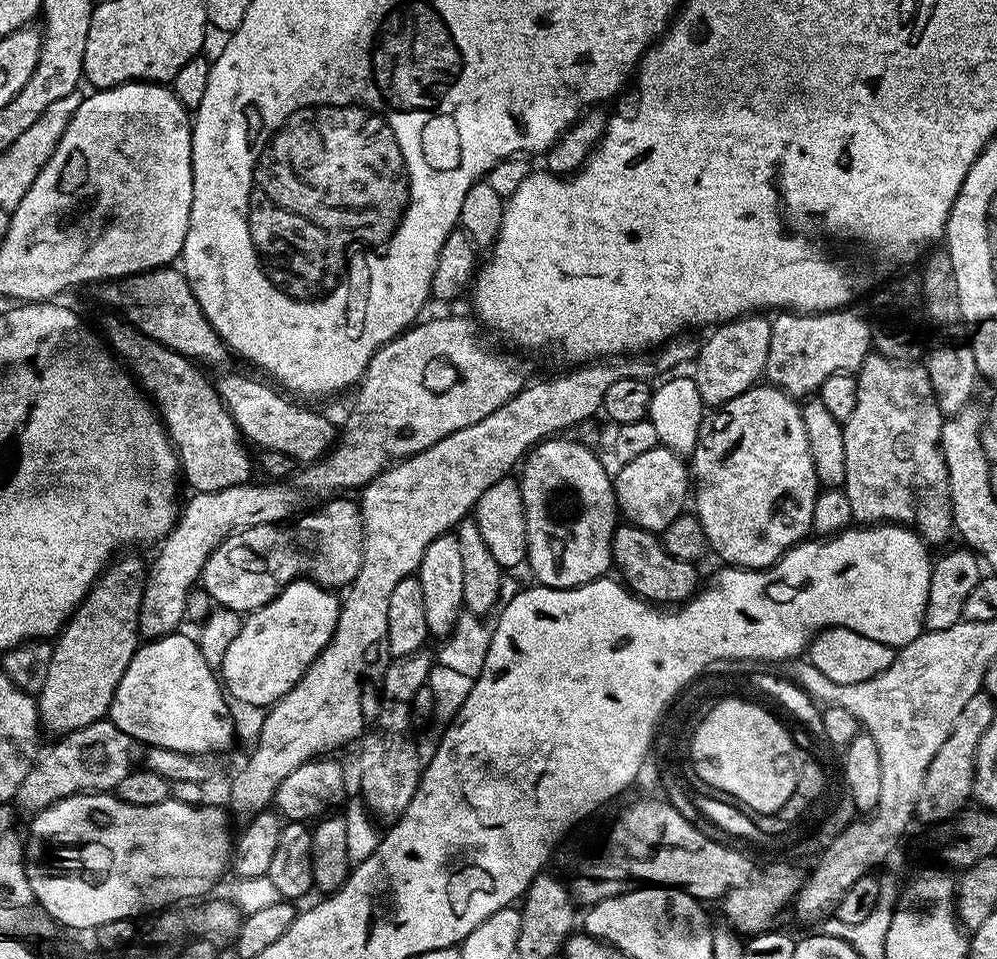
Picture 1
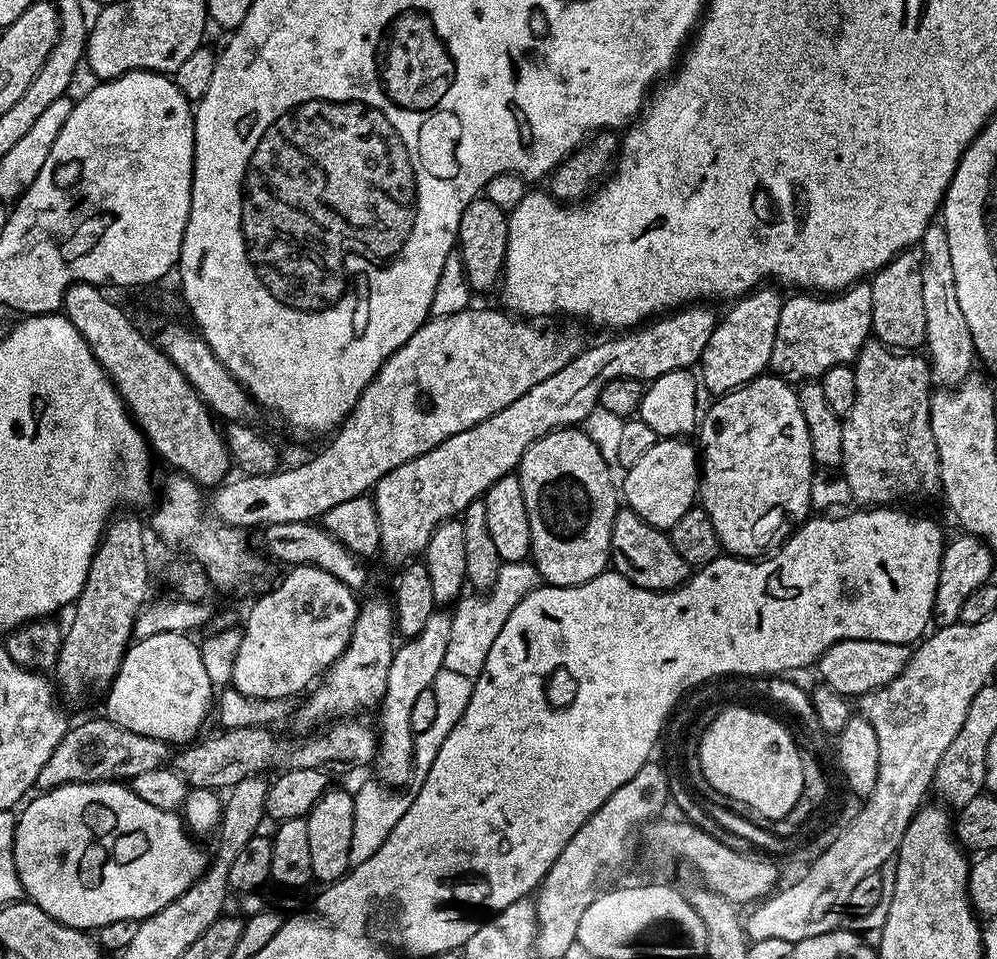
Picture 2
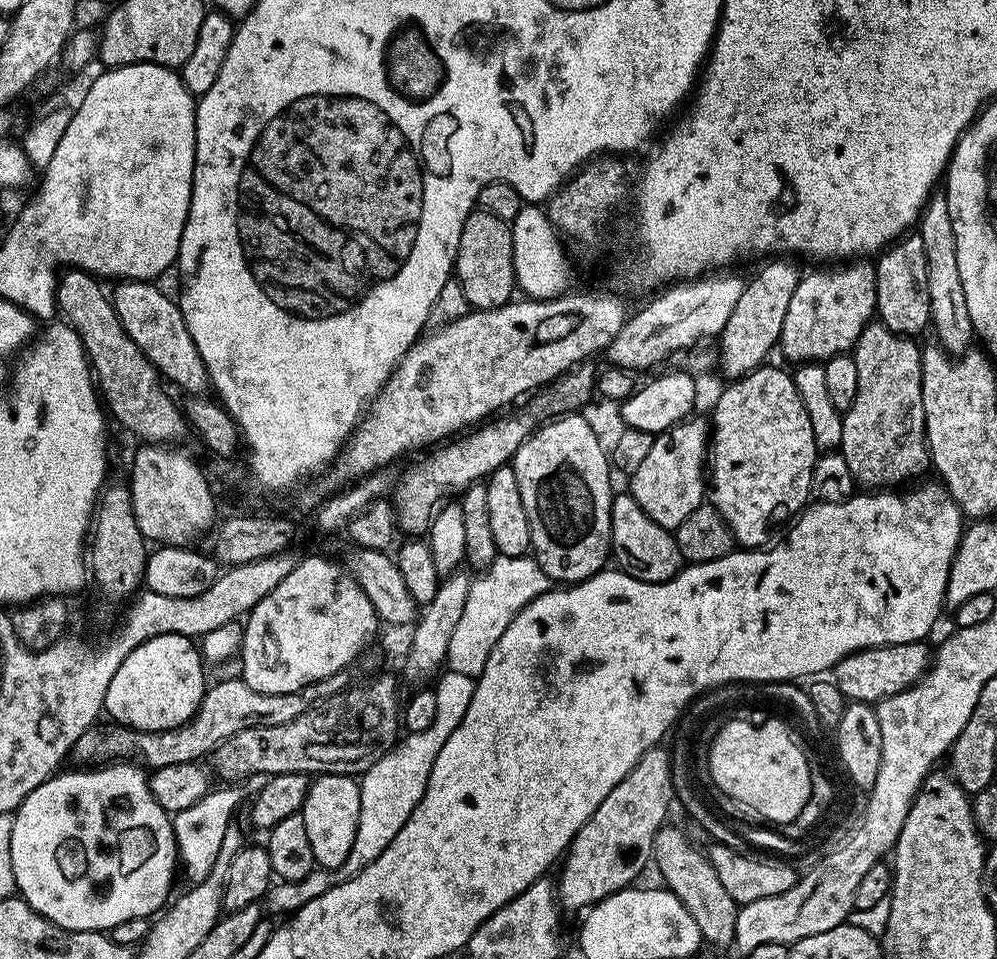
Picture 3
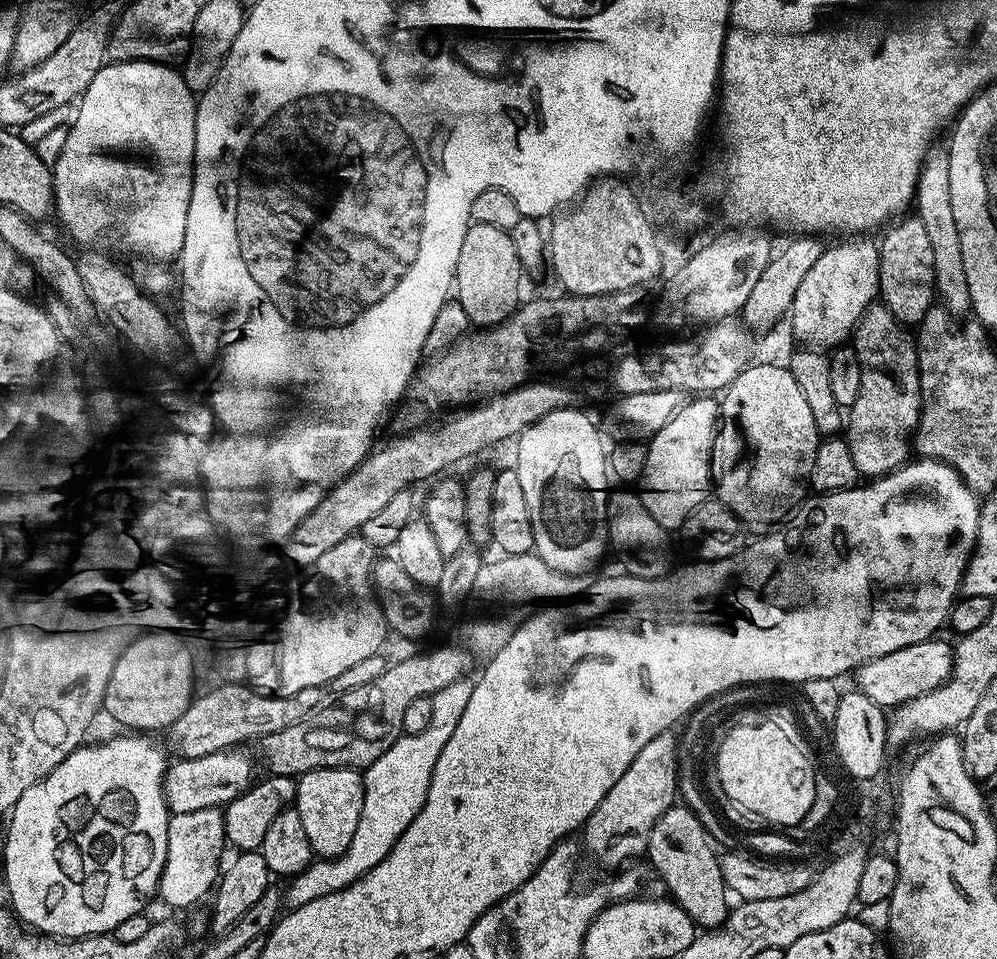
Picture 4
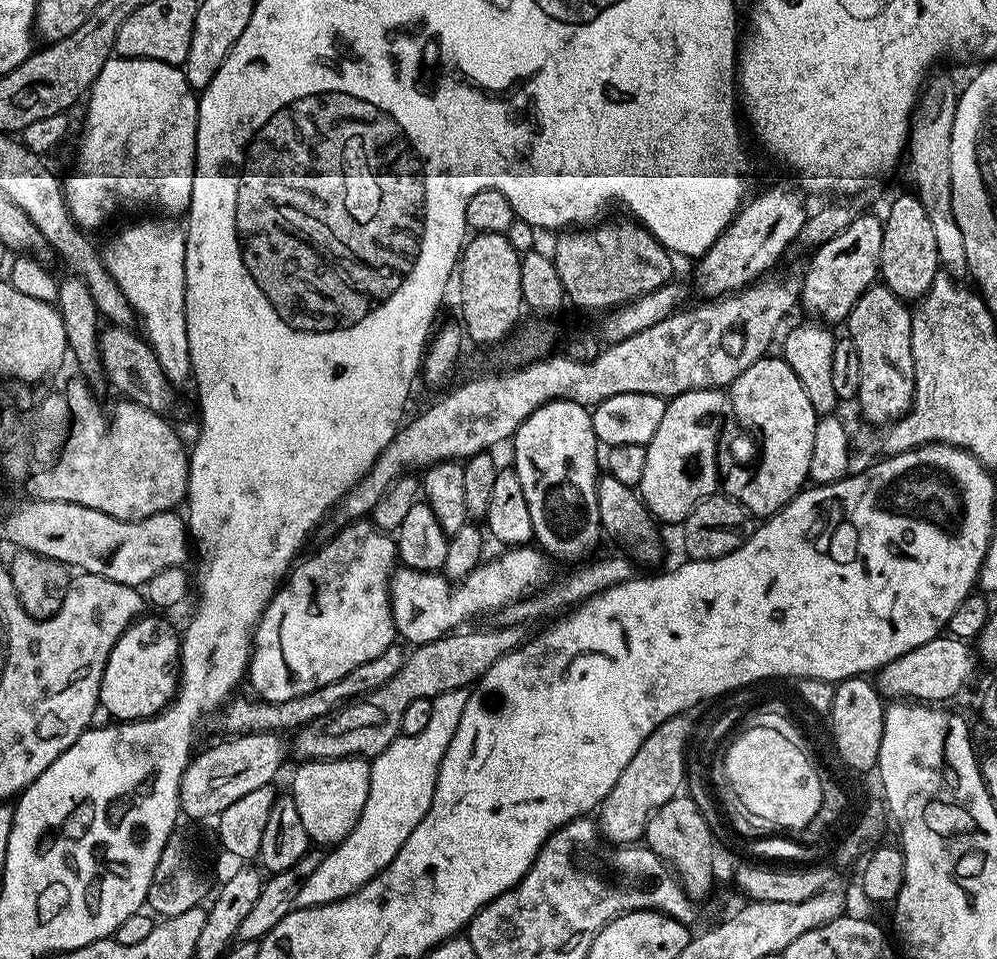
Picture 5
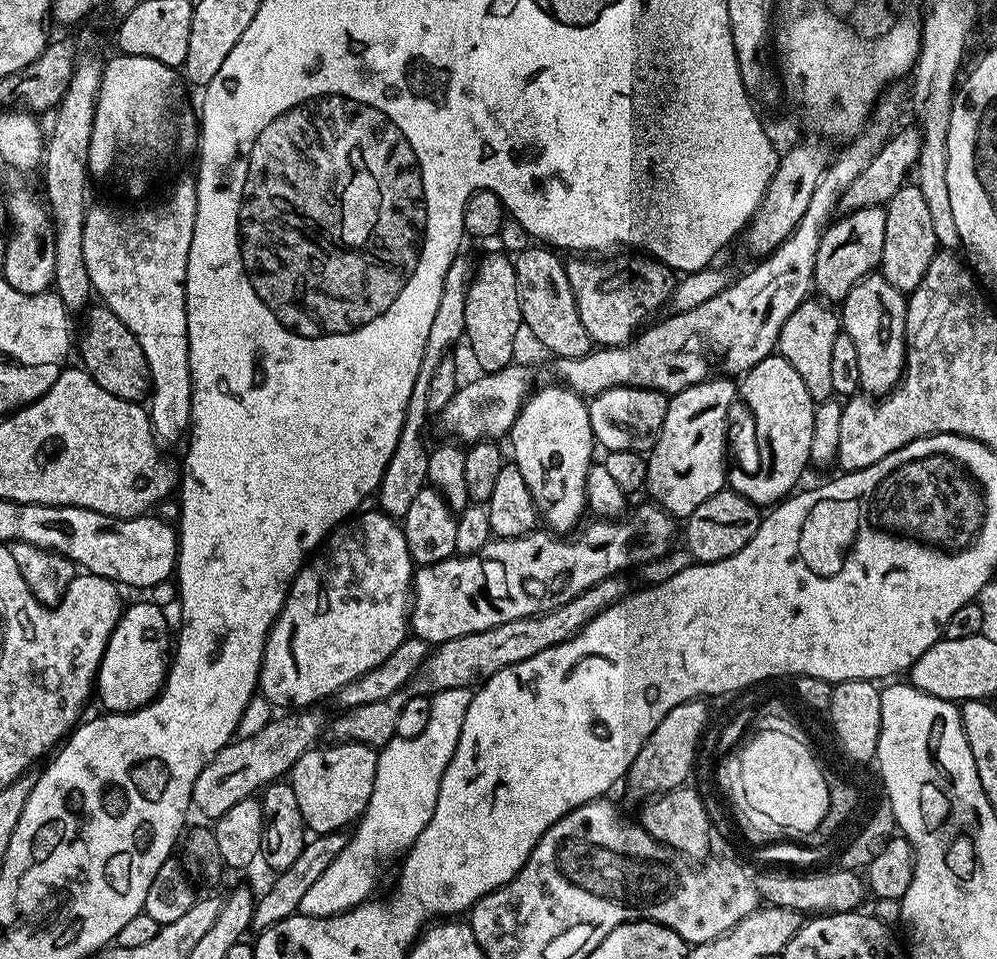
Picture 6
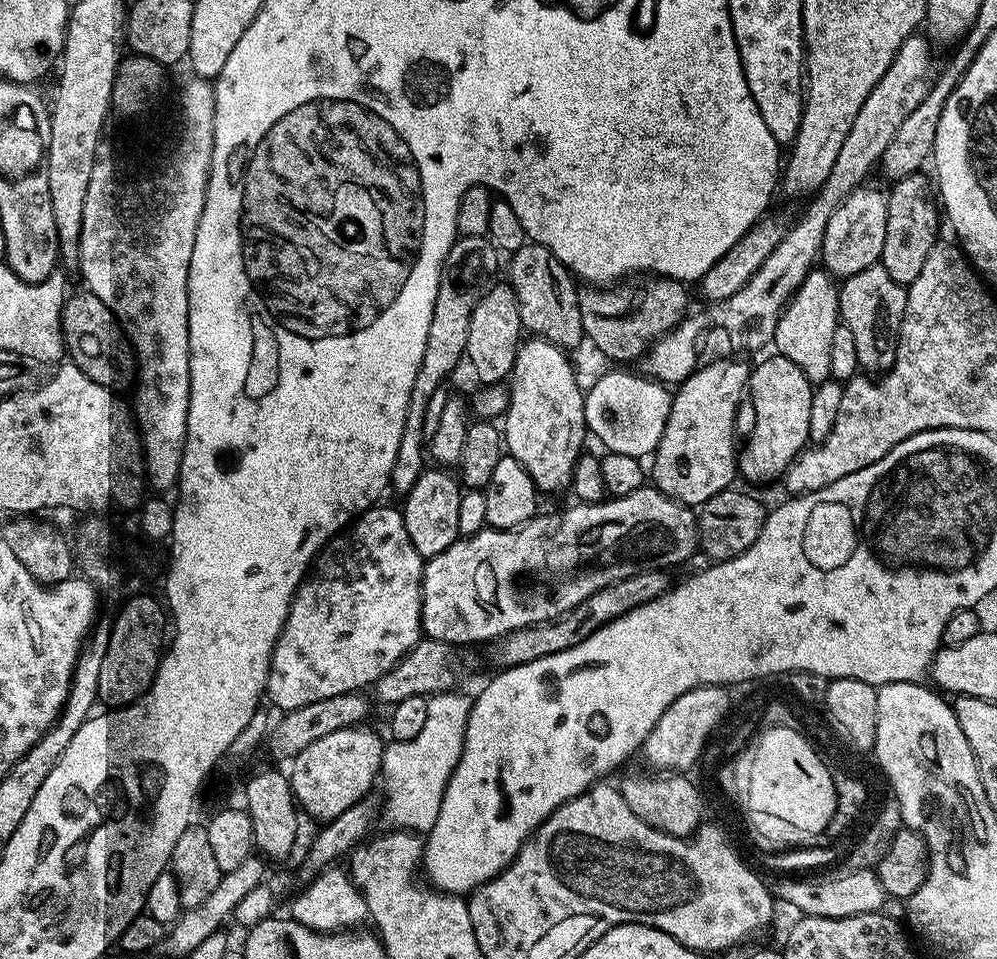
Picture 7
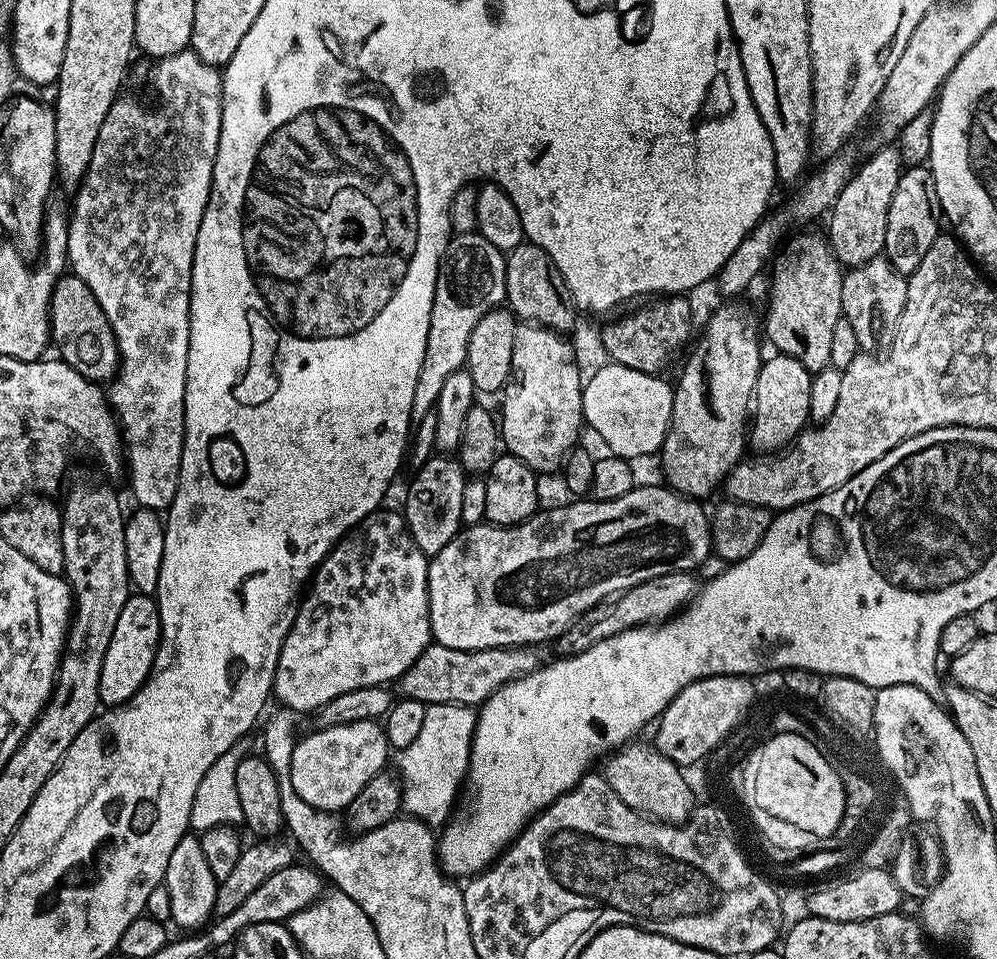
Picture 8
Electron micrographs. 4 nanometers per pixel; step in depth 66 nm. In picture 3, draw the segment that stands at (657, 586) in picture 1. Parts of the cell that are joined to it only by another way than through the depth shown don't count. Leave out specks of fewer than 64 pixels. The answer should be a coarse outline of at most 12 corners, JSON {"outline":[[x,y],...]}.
{"outline":[[631,491],[610,506],[611,559],[647,584],[685,563],[675,535]]}

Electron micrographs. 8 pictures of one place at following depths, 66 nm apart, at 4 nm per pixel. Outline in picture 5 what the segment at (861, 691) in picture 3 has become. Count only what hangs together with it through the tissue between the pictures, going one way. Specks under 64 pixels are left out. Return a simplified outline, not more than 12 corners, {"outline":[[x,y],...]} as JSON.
{"outline":[[941,634],[894,658],[885,698],[944,702],[975,678],[969,641]]}

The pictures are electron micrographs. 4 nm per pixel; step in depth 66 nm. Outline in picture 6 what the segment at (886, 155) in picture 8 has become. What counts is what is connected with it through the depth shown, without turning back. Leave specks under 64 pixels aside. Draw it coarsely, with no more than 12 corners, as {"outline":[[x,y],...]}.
{"outline":[[883,207],[833,219],[812,279],[825,301],[843,302],[879,269]]}

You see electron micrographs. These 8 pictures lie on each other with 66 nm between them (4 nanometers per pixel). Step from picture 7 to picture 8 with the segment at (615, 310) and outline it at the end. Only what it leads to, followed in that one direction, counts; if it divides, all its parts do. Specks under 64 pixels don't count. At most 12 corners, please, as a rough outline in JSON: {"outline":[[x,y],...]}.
{"outline":[[664,294],[608,324],[609,361],[655,376],[689,347],[692,304]]}

